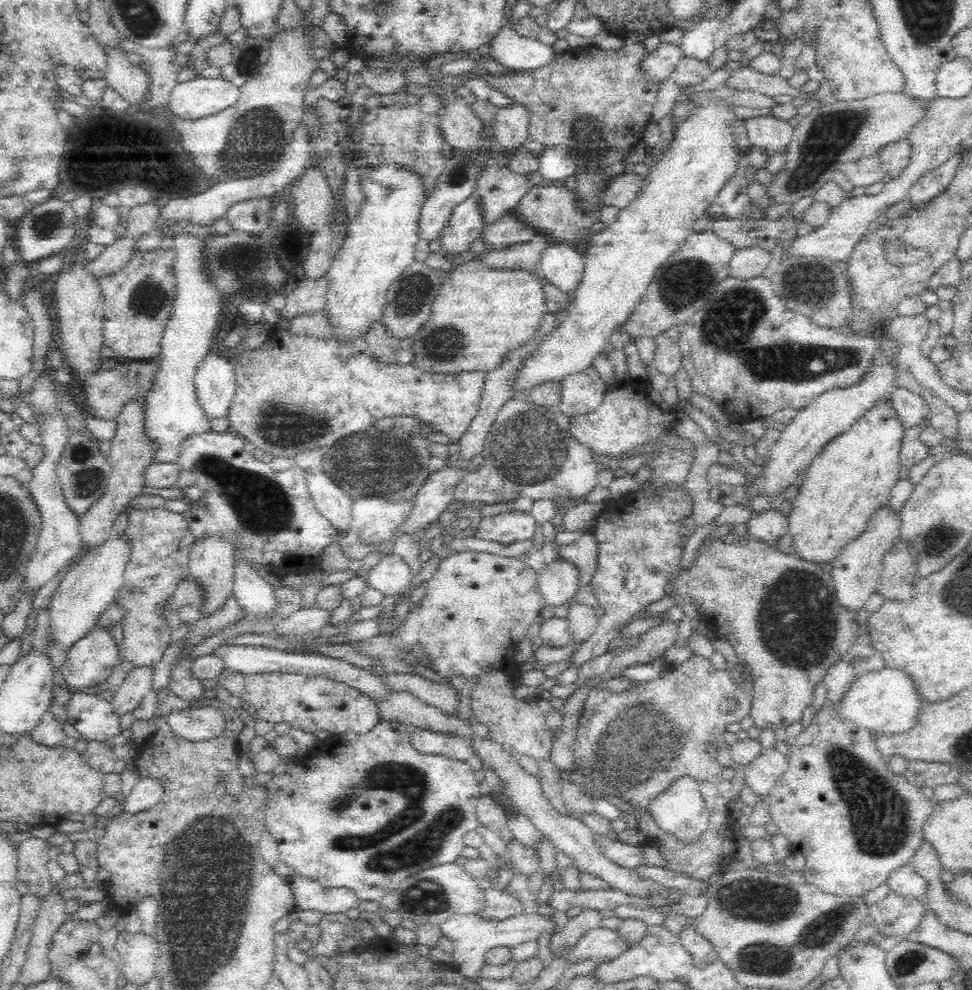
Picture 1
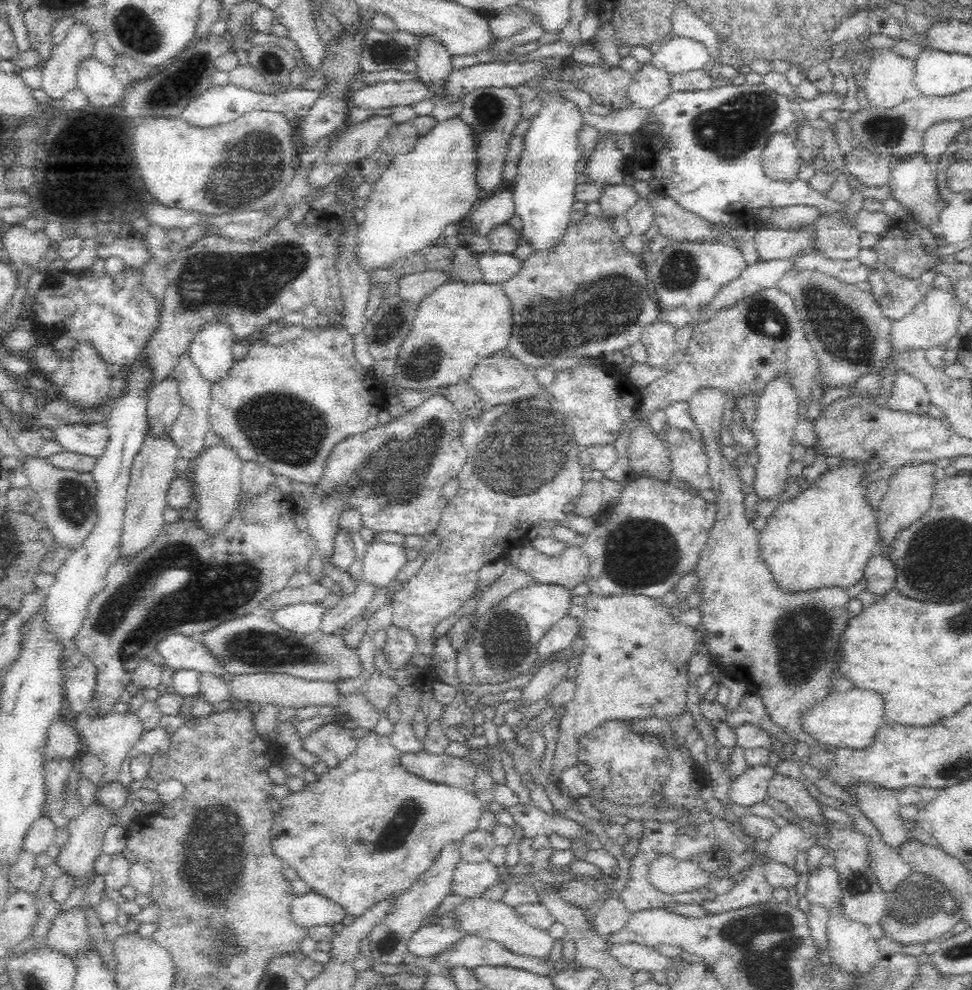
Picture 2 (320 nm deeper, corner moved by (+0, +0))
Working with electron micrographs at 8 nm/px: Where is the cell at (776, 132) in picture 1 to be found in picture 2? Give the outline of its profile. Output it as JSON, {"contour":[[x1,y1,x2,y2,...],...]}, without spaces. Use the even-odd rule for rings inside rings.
{"contour":[[788,131,773,132,767,138,761,156,761,166,766,175,784,182,797,180,802,163,799,145,799,141,792,138]]}

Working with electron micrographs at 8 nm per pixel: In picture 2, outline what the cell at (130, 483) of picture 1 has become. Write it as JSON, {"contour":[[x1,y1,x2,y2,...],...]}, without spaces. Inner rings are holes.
{"contour":[[170,376,150,388,145,412,147,434,162,437,176,422,181,409,178,383,176,378]]}

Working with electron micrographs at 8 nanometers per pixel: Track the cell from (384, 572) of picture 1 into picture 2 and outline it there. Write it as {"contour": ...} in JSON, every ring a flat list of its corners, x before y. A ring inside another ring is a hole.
{"contour":[[373,542,367,546,360,580,380,589,389,588,407,564,405,547,390,542]]}

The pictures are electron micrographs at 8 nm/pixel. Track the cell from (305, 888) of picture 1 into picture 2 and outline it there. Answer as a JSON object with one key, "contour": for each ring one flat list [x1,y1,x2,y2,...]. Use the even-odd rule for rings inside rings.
{"contour":[[310,891,301,896,295,895,291,902,291,915,298,926,310,928,318,925,341,923,346,909,329,898]]}

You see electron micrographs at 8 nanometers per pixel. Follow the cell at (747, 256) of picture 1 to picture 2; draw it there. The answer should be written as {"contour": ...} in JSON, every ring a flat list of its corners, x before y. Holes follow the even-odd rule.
{"contour":[[813,226,802,230,763,228,755,232,755,248,758,260,771,261,800,254,812,241,816,241]]}

